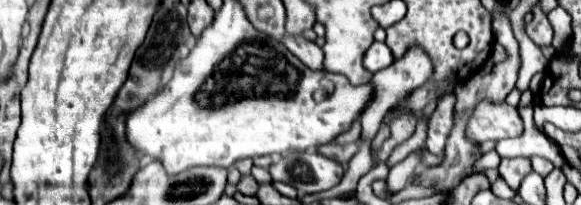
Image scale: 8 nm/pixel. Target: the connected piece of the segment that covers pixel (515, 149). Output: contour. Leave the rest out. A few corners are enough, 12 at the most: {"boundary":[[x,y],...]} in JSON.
{"boundary":[[532,105],[520,109],[526,131],[516,139],[502,139],[502,157],[544,157],[564,167],[560,147],[538,133]]}

